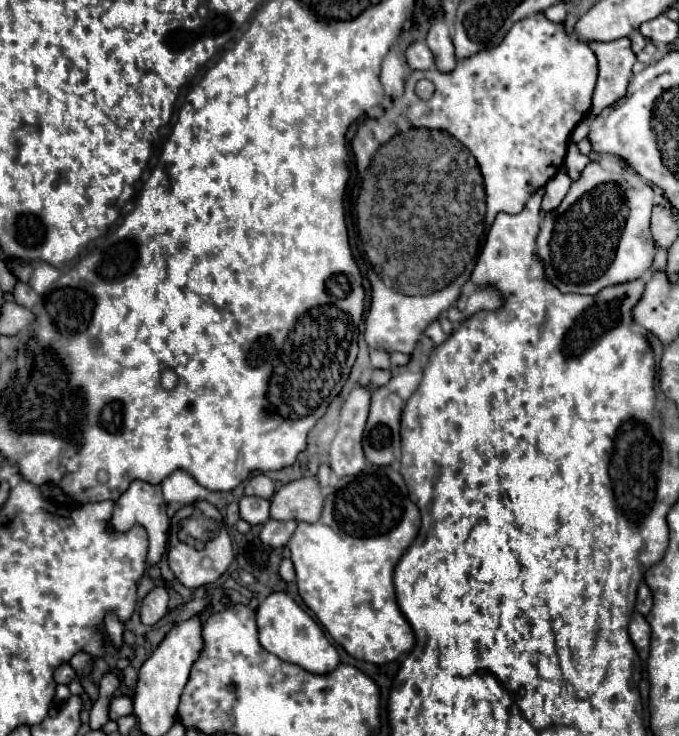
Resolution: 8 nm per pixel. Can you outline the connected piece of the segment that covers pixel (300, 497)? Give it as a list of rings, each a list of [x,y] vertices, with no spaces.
[[[301,477],[301,479],[289,481],[271,497],[271,519],[279,519],[279,521],[297,519],[307,523],[317,523],[323,511],[323,501],[325,497],[321,495],[321,485],[317,477]]]

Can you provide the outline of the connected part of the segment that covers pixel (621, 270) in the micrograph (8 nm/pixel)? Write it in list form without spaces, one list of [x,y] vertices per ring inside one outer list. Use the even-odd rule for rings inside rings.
[[[589,163],[581,175],[579,181],[571,183],[571,189],[567,193],[567,197],[563,199],[563,203],[555,209],[555,211],[549,211],[545,213],[545,219],[541,223],[541,231],[537,235],[537,257],[541,259],[541,263],[545,263],[545,279],[555,285],[561,293],[577,293],[577,295],[595,295],[599,293],[601,289],[605,287],[611,287],[611,285],[621,285],[621,283],[627,283],[627,281],[633,281],[633,279],[639,279],[645,275],[645,271],[649,269],[651,261],[653,261],[653,253],[655,253],[655,247],[653,247],[653,241],[651,241],[651,233],[649,233],[649,217],[651,217],[651,209],[655,205],[655,191],[639,177],[635,175],[633,171],[629,169],[621,169],[617,173],[613,171],[605,171],[601,169],[597,163]]]

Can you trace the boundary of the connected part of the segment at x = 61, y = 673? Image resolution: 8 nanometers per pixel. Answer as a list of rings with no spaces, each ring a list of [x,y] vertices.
[[[59,665],[55,671],[53,671],[53,677],[55,677],[55,683],[71,683],[75,679],[75,671],[71,665]]]

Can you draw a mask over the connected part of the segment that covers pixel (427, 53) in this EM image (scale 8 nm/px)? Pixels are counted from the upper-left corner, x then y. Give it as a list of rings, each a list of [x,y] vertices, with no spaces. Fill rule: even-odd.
[[[415,43],[405,51],[407,63],[415,71],[425,71],[435,65],[435,57],[431,57],[431,49],[427,49],[425,43]]]

